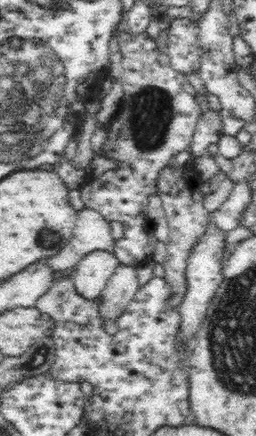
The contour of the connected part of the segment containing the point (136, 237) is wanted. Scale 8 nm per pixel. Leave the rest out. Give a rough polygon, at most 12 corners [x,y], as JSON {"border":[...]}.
{"border":[[144,33],[118,37],[124,94],[81,184],[120,221],[123,265],[153,257],[157,177],[189,149],[201,110]]}

